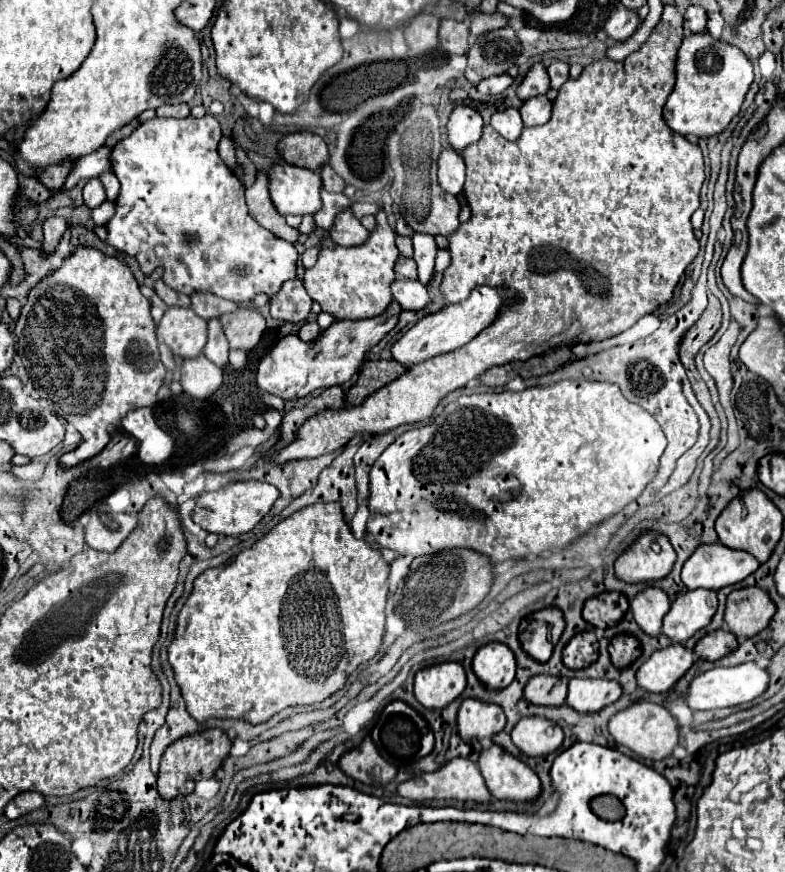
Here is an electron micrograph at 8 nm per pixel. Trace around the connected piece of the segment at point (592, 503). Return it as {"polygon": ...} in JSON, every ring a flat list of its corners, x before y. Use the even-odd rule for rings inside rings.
{"polygon":[[558,381,548,387,530,387,520,393,482,393,482,395,472,395,472,397,458,397,454,403,448,403,446,409,426,427,416,427,406,433,402,433,380,457,378,463,374,463,370,471,370,497,368,497,368,509,370,509,370,519,366,523,366,533,374,537,374,541,390,549,398,555,410,555,410,557,420,557,420,555,432,555,444,549,454,549,454,547,464,547,464,549,474,549,482,555,488,557,492,565,498,565,508,559,524,559,528,555,540,555,544,551,552,549,562,549,570,545,576,537,584,535,592,525,598,525,612,515,620,513,628,503,636,501,644,487,656,477,658,467,660,467,660,457,666,449,666,437,660,429,660,425,638,405,630,403,624,399,620,387,612,383,600,383,600,381],[512,475,520,489,516,497,496,501,494,497,494,477,506,477]]}

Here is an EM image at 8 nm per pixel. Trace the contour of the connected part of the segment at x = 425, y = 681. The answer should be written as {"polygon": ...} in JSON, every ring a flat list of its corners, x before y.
{"polygon":[[440,663,416,673,414,697,426,709,444,709,466,687,466,673,460,663]]}

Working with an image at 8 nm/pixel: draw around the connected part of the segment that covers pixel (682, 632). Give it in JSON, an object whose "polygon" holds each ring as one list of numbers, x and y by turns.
{"polygon":[[694,589,686,591,670,605,664,617,662,633,674,643,688,641,696,631,706,627,718,609,716,591]]}

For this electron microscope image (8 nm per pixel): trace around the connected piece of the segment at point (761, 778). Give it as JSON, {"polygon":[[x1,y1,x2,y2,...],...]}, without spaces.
{"polygon":[[756,771,756,773,744,773,744,775,740,775,740,779,738,779,738,783,736,783,736,787,732,787,736,789,743,789,743,793,748,793,750,789,754,789,756,785,760,785,760,783,764,783,764,781,768,781,769,777,766,773,760,773,760,771]]}

